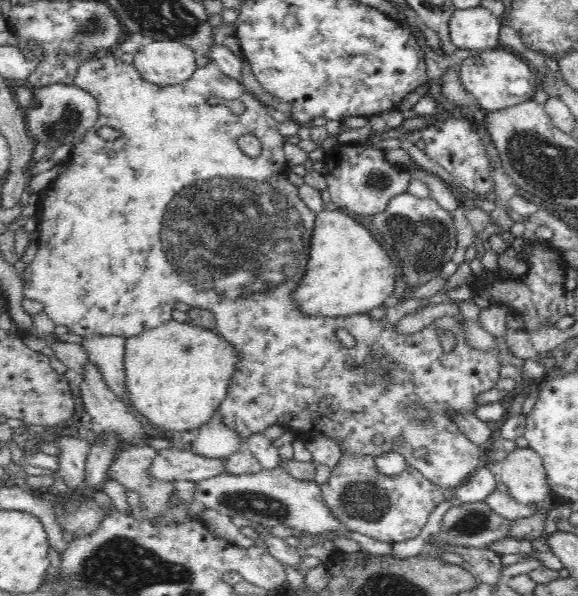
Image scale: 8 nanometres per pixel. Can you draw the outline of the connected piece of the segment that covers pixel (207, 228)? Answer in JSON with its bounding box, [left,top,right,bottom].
[23,51,502,490]

